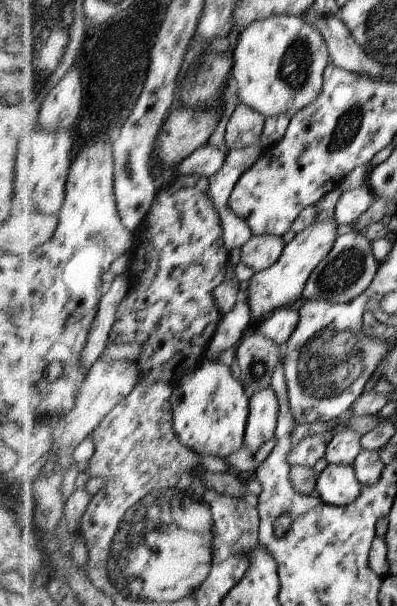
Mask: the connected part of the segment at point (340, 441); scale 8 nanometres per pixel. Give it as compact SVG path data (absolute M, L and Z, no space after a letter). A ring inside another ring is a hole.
M346 430L327 442L324 459L327 463L337 466L352 466L361 453L361 435L354 430Z

